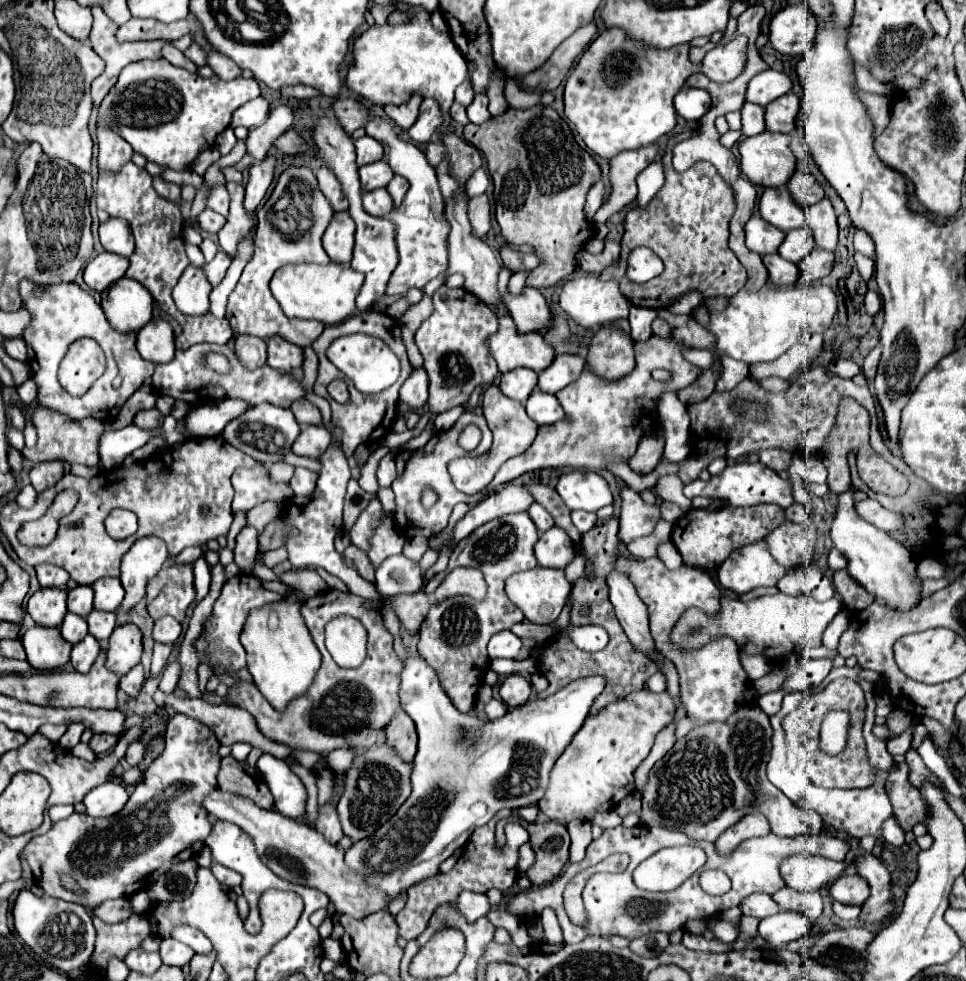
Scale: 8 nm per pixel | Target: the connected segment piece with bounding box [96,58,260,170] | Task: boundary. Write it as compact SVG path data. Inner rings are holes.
M140 60L128 64L122 72L118 82L112 86L108 96L100 102L98 108L98 128L108 126L116 130L132 148L134 152L142 154L146 160L156 162L160 166L168 166L172 170L186 170L194 162L194 158L210 148L220 132L230 126L232 112L242 106L244 102L256 98L260 94L258 82L254 78L234 78L234 80L220 80L218 76L202 78L198 74L190 74L184 68L172 66L168 60Z

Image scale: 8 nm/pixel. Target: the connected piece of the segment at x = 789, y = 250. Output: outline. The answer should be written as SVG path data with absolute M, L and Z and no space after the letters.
M808 226L804 228L796 228L796 230L790 230L784 238L784 242L780 244L778 248L778 254L788 260L788 262L794 262L794 264L800 264L808 252L812 252L814 248L814 238L812 238L812 230Z

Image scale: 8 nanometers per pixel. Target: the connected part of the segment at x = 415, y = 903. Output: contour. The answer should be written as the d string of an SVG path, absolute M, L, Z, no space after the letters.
M500 810L500 814L492 816L488 826L476 828L474 834L470 836L466 848L464 848L464 854L460 856L460 860L456 862L456 866L450 872L438 874L434 878L428 878L428 880L420 882L420 884L416 884L416 886L412 886L408 890L406 906L400 910L398 916L395 916L396 924L398 924L398 934L404 940L418 938L418 934L424 932L424 928L428 924L428 918L432 916L436 906L440 906L444 902L454 902L462 890L486 892L490 888L496 888L496 890L504 892L516 882L518 848L524 842L528 842L528 832L520 824L508 824L506 826L506 844L502 848L498 848L496 846L496 838L494 838L494 826L496 826L498 820L502 820L506 816L510 816L510 810Z

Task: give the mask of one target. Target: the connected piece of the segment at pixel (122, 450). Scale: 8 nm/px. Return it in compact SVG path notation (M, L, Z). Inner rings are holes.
M130 424L120 430L106 430L98 442L102 470L110 472L114 468L120 468L128 454L142 448L156 434L160 434L160 430L146 432L146 430L138 428L136 424Z

